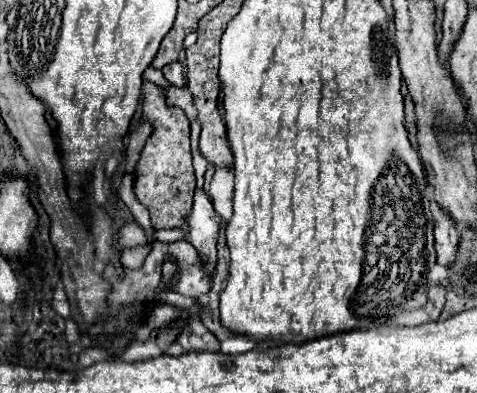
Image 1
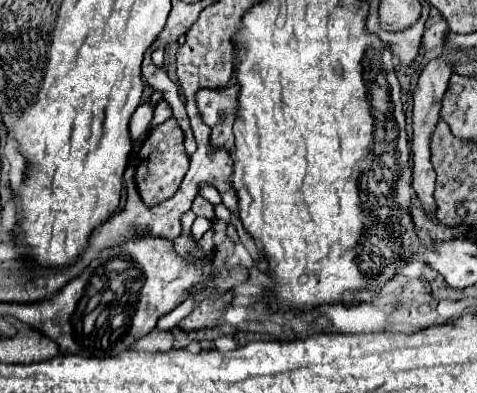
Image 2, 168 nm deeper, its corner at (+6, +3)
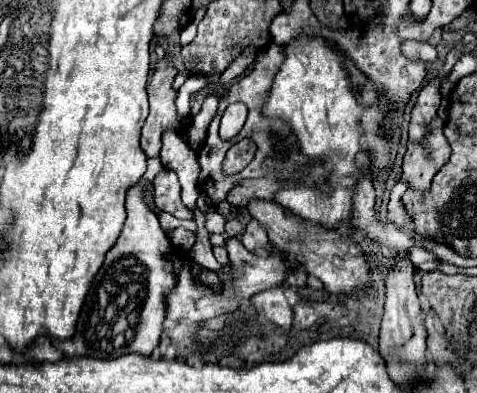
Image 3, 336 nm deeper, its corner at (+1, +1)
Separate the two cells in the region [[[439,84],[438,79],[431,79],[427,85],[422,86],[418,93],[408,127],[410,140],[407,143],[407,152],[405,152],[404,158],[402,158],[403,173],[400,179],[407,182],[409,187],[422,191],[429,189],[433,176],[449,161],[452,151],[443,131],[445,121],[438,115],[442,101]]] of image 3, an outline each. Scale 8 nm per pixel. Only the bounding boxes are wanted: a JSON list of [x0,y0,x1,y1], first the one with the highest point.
[[408,79,442,141],[400,115,452,191]]

